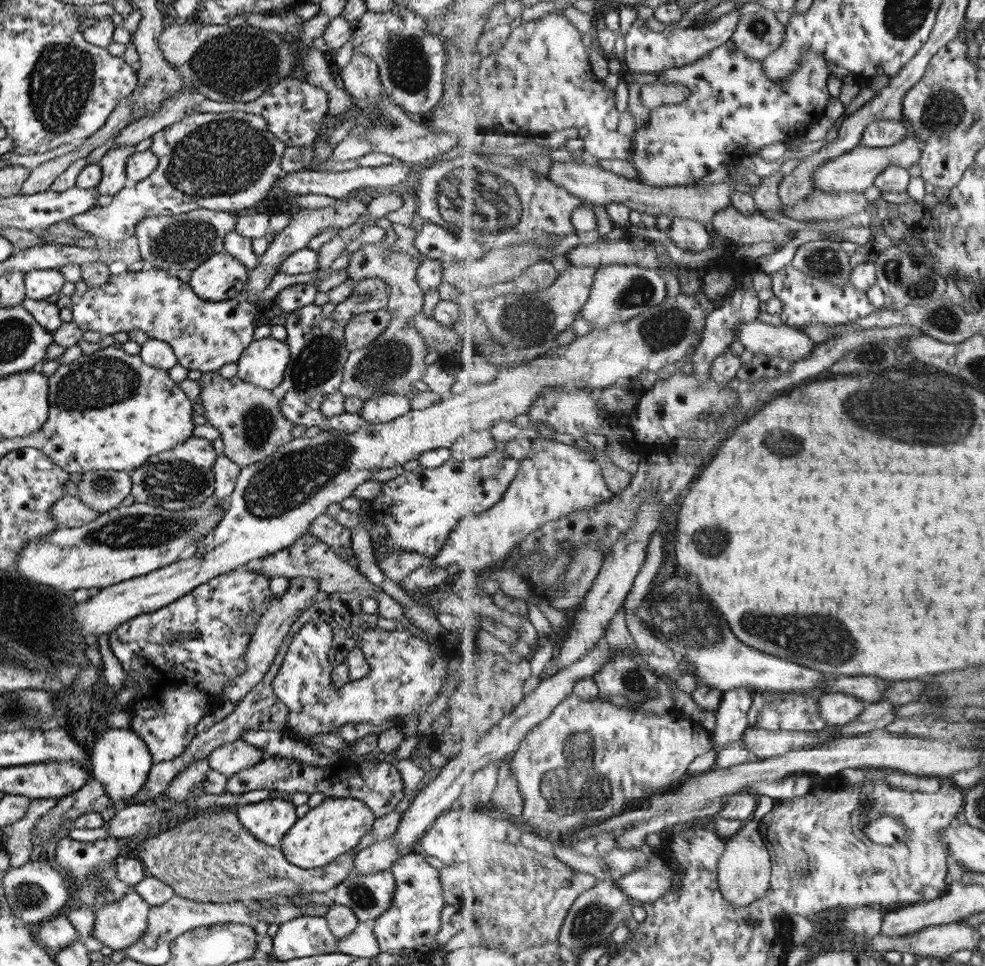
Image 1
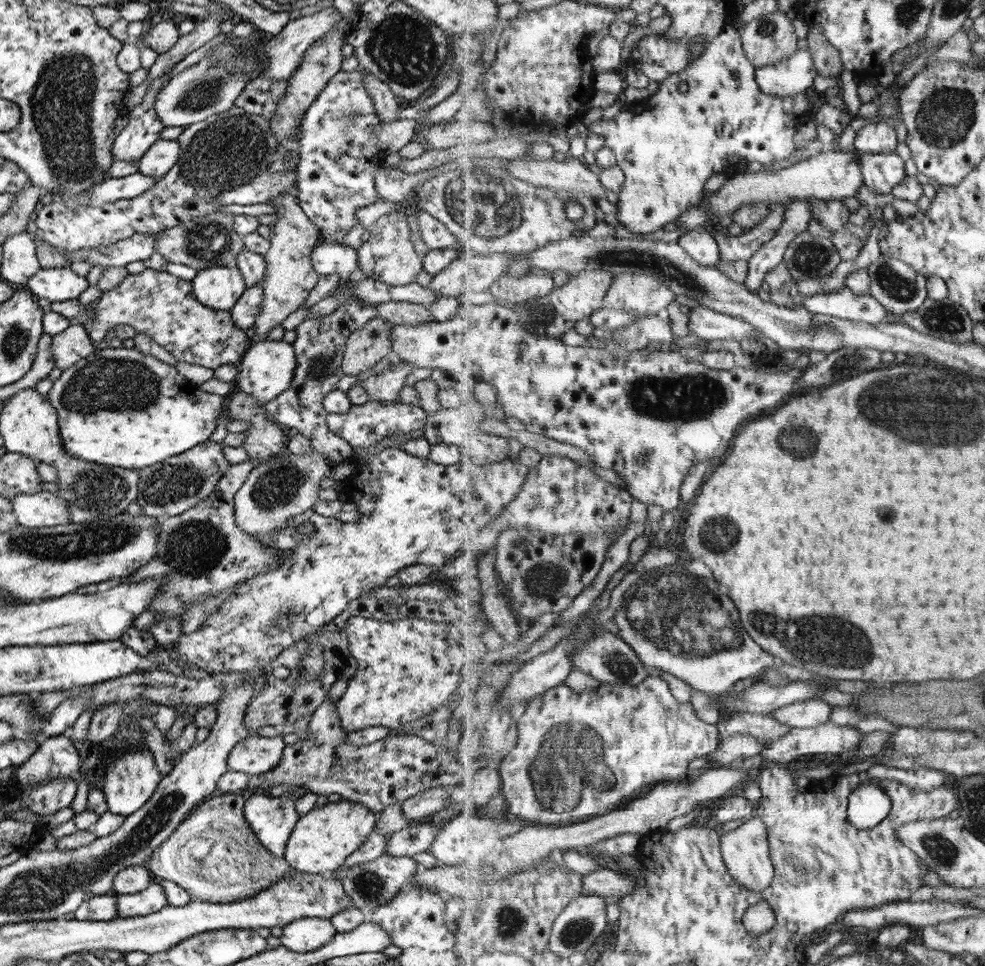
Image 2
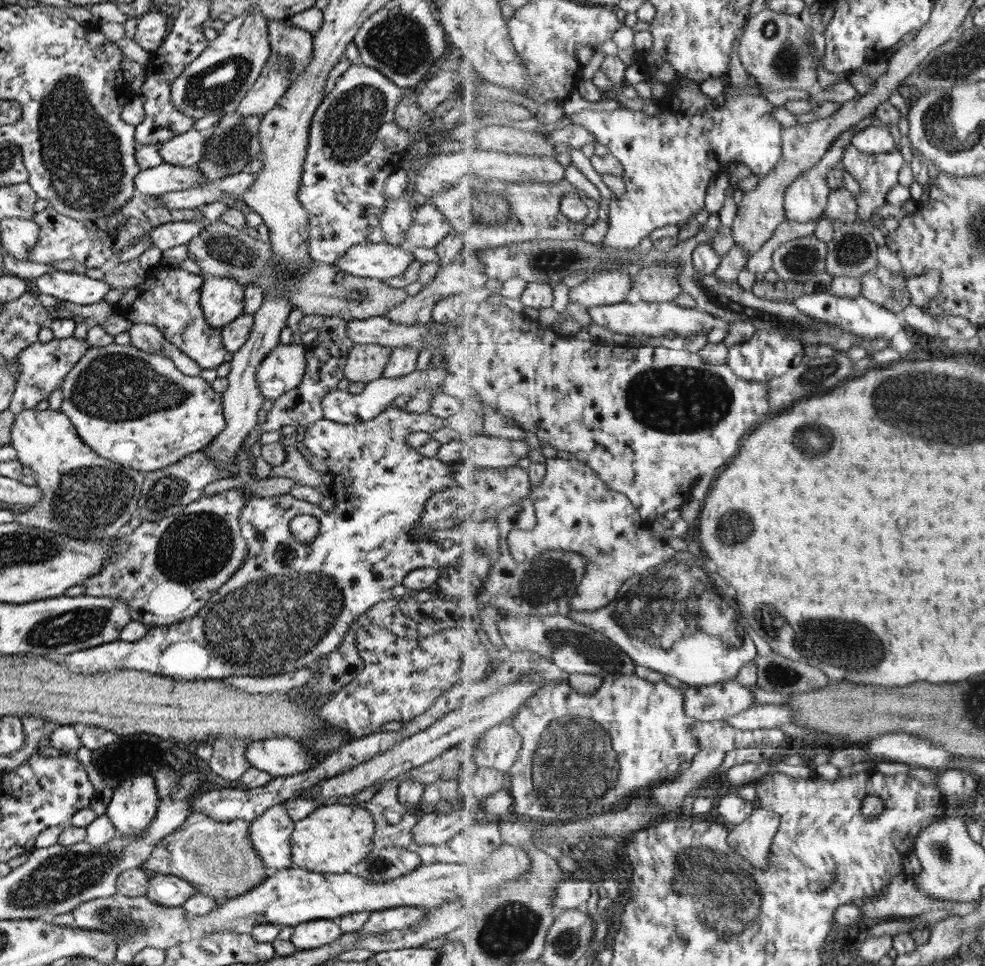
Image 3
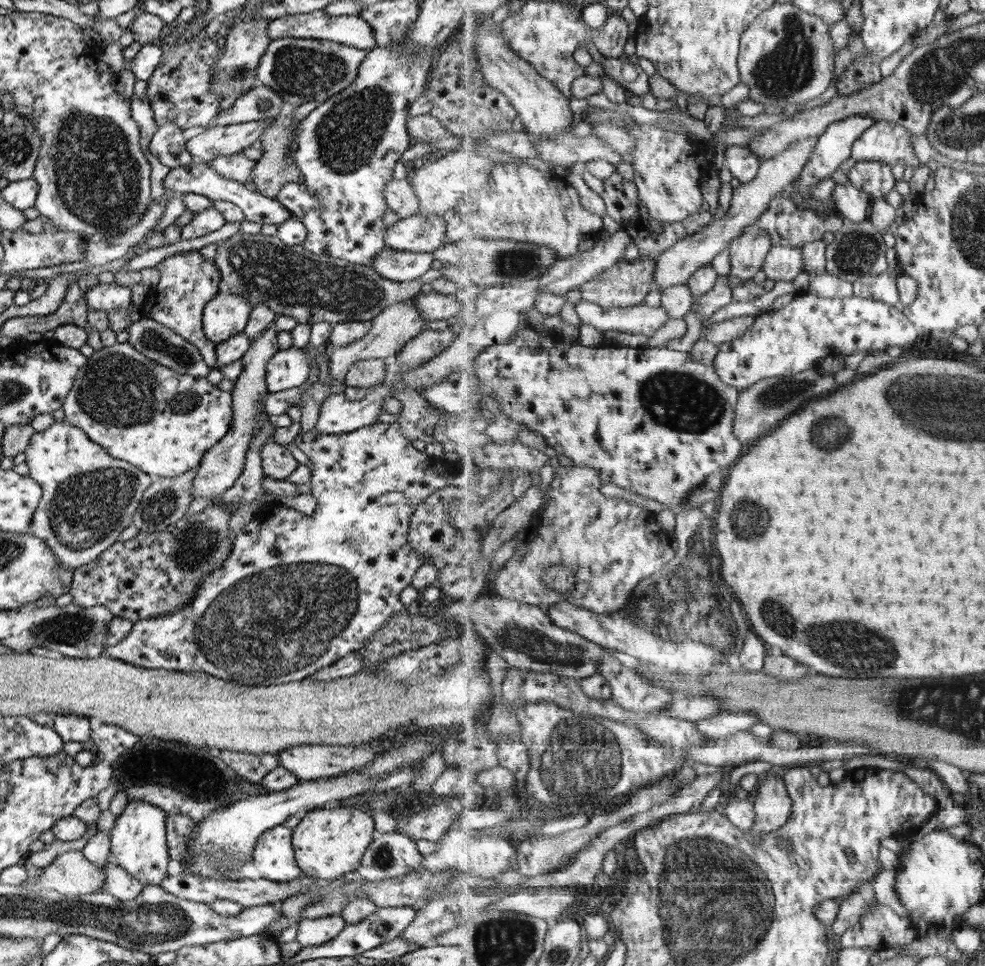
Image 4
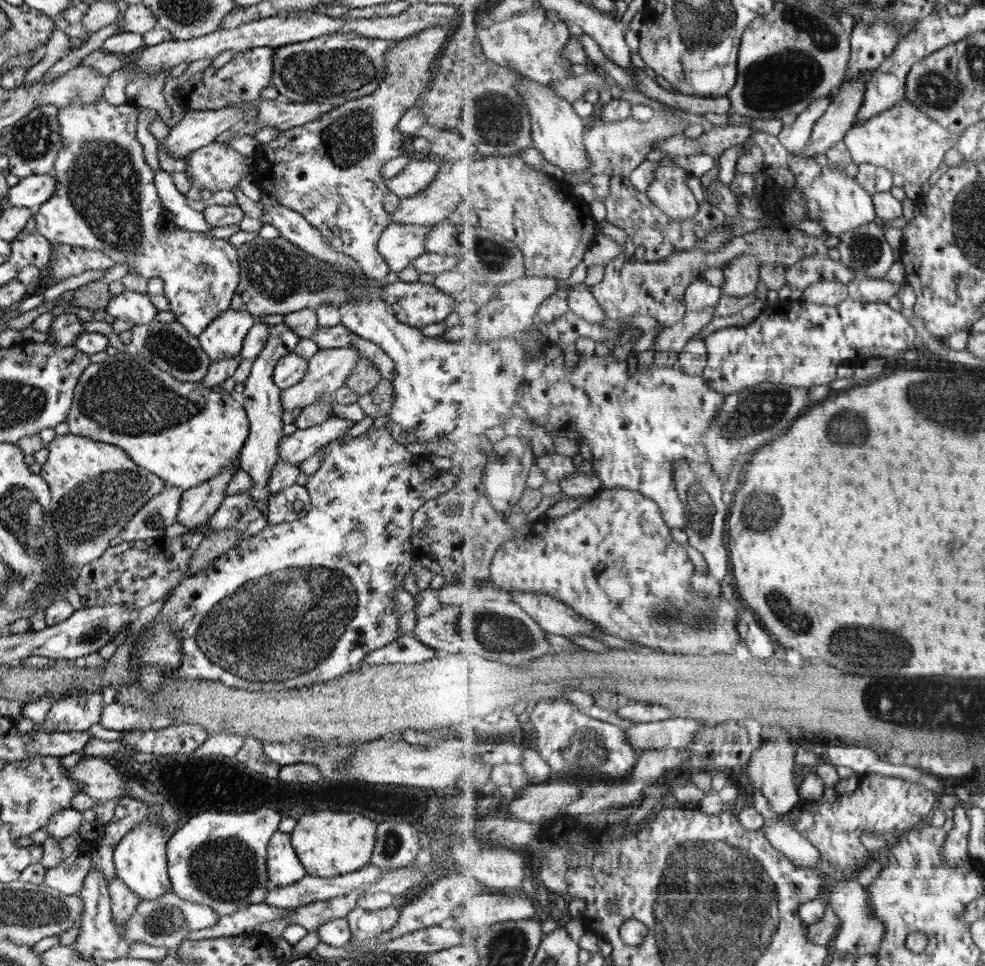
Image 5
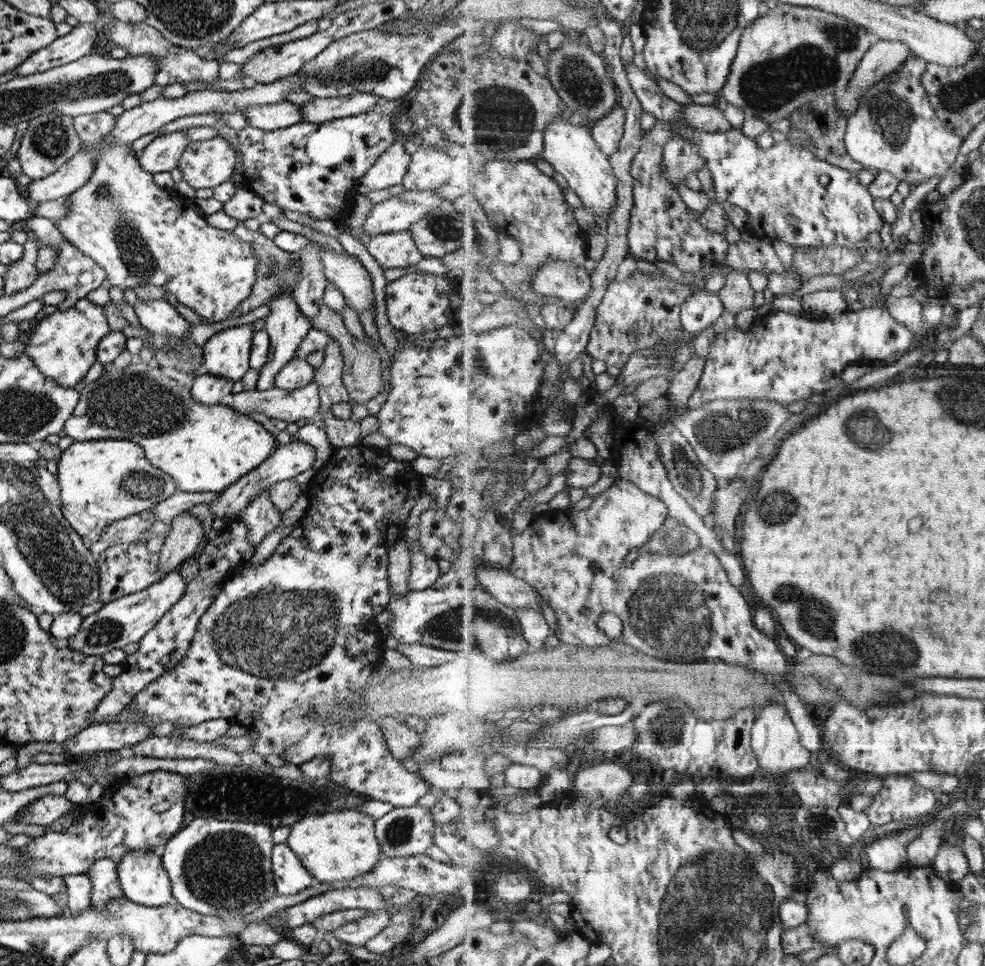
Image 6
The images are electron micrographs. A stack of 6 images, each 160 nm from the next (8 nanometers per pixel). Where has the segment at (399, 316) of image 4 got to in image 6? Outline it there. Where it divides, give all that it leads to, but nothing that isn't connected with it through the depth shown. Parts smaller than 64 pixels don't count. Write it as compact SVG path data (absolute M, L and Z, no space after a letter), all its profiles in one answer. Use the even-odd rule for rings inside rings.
M315 374L313 379L299 389L273 387L263 392L243 389L232 395L230 405L227 406L237 414L249 416L254 411L255 414L263 414L273 421L284 420L286 423L294 423L299 418L315 417L321 404Z

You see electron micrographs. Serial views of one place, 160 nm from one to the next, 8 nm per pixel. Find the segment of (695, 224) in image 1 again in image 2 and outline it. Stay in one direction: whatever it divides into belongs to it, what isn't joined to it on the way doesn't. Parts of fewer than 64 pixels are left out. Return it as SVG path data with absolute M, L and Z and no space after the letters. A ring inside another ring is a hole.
M709 227L687 230L678 242L702 266L716 267L722 260L720 246Z

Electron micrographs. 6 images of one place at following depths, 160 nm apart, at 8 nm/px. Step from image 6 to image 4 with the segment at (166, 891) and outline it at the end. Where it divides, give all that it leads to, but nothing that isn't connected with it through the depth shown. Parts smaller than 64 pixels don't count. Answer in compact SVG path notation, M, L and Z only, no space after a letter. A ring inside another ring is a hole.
M129 799L124 809L114 818L110 835L110 856L143 886L159 886L167 876L169 856L165 842L164 810L145 801Z

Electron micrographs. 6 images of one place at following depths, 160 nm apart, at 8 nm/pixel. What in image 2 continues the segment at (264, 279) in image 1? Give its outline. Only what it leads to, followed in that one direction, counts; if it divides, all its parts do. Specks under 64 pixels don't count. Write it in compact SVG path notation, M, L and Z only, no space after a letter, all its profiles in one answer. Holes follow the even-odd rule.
M262 280L254 282L254 285L247 287L230 308L229 315L237 328L245 330L251 329L254 324L256 314L260 311L263 298Z

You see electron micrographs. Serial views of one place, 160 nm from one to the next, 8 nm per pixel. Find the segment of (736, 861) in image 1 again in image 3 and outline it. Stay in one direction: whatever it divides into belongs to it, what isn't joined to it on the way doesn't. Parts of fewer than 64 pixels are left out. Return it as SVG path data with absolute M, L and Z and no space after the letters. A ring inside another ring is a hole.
M757 805L753 814L741 824L734 825L731 828L729 842L739 854L743 854L744 858L748 860L756 868L768 870L768 858L770 857L770 848L773 844L774 838L778 834L779 827L782 824L781 815L774 810L767 810L761 805Z

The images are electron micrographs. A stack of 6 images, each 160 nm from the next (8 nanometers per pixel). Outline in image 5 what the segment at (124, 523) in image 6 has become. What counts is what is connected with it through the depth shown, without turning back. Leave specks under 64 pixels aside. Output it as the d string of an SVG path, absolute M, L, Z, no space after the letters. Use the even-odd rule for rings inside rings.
M165 484L160 493L151 497L132 514L118 536L123 541L145 542L162 539L165 528L176 522L181 493L180 488Z

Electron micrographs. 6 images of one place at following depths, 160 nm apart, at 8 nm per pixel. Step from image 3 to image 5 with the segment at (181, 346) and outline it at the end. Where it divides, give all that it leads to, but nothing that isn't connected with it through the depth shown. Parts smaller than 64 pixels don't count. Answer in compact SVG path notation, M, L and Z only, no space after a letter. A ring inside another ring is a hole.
M99 97L92 103L84 105L65 105L57 109L57 123L61 125L61 148L57 152L57 158L53 162L52 176L57 181L55 192L51 198L45 200L41 206L35 209L35 228L36 231L44 236L48 241L53 244L68 244L71 246L80 246L83 249L95 249L101 254L107 256L109 260L115 265L125 263L129 273L135 276L142 277L144 280L151 278L159 278L163 281L163 296L171 303L169 312L173 314L174 319L185 327L185 330L191 335L198 335L215 316L225 312L230 308L230 300L235 292L237 283L239 282L239 257L237 257L236 248L229 245L225 239L207 239L199 232L189 232L188 230L181 230L180 228L173 227L172 230L162 230L159 221L163 221L161 212L163 205L157 195L153 185L154 173L150 170L149 166L145 163L143 152L137 138L135 137L137 120L135 116L136 109L132 104L123 104L113 106L108 104L103 97Z

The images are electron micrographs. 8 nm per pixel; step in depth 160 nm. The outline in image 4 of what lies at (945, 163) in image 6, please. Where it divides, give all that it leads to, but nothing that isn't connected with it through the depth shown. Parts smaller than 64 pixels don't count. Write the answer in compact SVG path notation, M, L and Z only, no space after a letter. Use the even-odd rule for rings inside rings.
M877 121L855 142L852 158L858 162L883 162L892 166L903 164L913 169L926 166L915 156L909 139L910 130L890 121Z

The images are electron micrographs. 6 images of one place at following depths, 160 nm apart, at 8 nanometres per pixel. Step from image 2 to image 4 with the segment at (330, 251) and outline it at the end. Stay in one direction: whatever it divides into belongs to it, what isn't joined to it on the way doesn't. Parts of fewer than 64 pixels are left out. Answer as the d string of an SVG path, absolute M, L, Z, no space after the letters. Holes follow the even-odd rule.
M385 246L380 252L373 258L372 270L379 277L398 283L418 279L434 260L431 253L398 251Z

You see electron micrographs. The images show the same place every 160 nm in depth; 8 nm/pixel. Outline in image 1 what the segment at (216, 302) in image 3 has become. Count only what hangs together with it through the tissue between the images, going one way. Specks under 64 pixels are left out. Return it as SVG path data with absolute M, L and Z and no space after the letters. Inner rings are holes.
M223 250L191 270L186 283L199 298L219 302L238 297L247 278L245 267Z

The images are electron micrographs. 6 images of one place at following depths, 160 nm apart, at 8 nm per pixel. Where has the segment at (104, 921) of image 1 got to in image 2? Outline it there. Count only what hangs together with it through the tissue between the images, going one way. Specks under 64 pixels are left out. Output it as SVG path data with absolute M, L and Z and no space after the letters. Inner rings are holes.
M156 879L137 894L115 893L116 916L121 918L145 916L167 905L164 897L163 889L156 884Z

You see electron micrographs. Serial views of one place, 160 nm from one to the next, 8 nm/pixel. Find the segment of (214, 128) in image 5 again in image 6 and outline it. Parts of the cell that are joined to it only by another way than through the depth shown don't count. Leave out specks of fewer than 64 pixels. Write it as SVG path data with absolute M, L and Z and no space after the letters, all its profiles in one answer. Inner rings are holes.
M181 131L171 132L154 138L137 154L137 166L155 174L168 172L176 167L179 156L185 151L190 140Z

